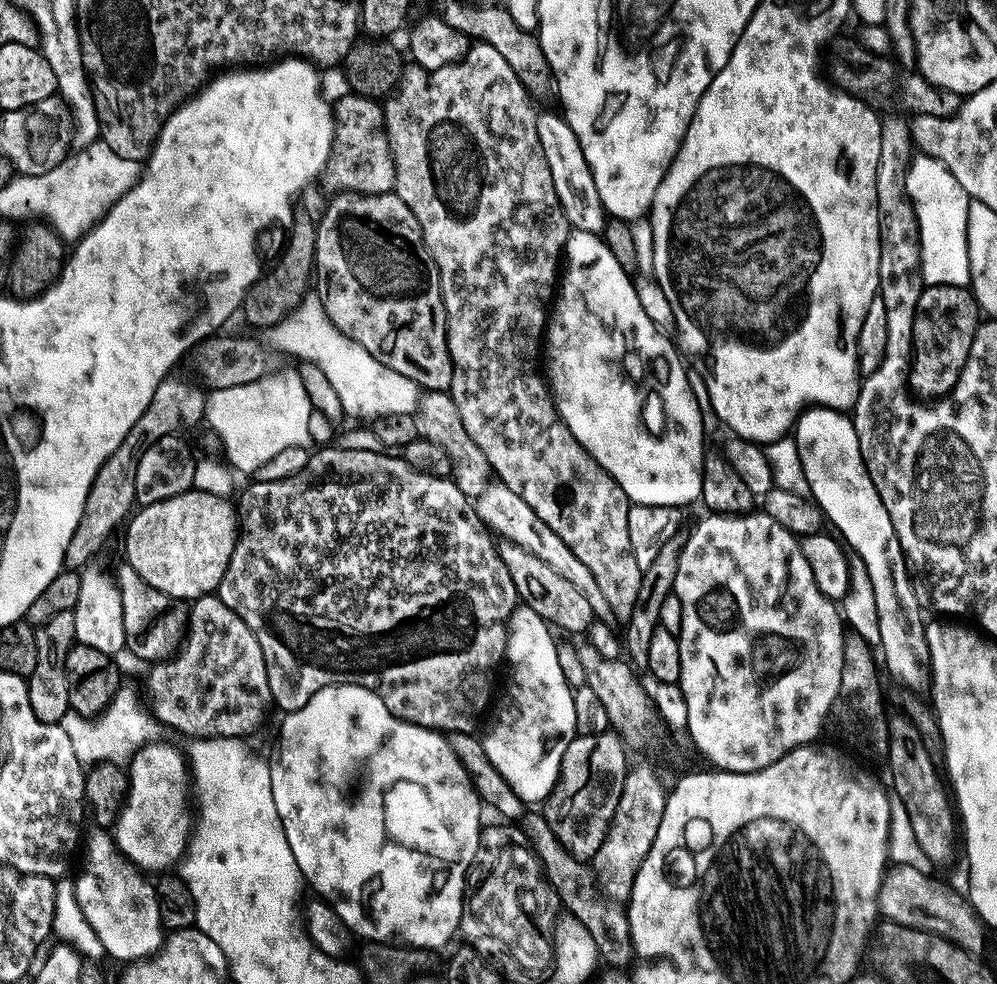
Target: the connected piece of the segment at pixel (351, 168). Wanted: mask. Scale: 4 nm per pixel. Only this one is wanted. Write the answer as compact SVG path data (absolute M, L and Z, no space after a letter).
M347 95L334 104L334 142L322 173L324 188L328 194L391 192L396 186L396 167L384 125L383 107L371 96Z

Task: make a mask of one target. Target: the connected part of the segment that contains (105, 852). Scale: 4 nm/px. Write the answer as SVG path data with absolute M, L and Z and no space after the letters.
M96 831L100 832L87 833L84 865L80 877L74 880L77 906L109 957L123 962L143 960L159 950L166 935L160 922L156 885L124 857L111 831Z

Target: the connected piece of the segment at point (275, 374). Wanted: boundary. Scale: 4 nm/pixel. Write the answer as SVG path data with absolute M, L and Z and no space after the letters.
M273 370L268 375L254 382L246 382L246 386L226 386L211 389L204 398L204 420L217 432L228 454L227 463L237 473L255 474L269 458L274 458L281 450L289 446L308 448L313 443L310 434L310 414L314 411L310 398L306 398L306 386L302 386L299 371L280 372Z

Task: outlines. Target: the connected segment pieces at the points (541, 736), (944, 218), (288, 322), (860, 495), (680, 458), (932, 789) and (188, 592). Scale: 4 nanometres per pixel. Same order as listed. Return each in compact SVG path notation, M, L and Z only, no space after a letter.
M521 603L512 611L512 617L508 619L508 641L504 647L506 668L508 664L508 689L504 692L504 701L501 702L500 709L497 710L496 717L492 720L492 725L490 725L485 732L482 732L486 758L490 758L494 770L498 770L498 774L502 774L502 778L506 778L506 782L510 782L510 790L514 790L514 794L518 794L518 798L524 801L525 805L528 806L540 806L545 803L559 780L563 752L566 750L568 744L577 737L574 716L574 698L572 696L574 690L566 682L566 674L562 674L562 665L558 662L558 652L556 650L558 640L557 637L554 638L552 635L554 635L553 629L541 616L534 614L534 610L530 610L530 606Z
M923 154L911 157L905 176L905 192L917 216L917 230L920 232L919 279L925 285L968 288L972 283L964 247L964 230L968 227L970 201L968 192L962 190L958 178L954 178L954 174L946 170L942 161Z
M312 295L303 297L295 308L294 318L282 319L267 329L268 347L280 354L286 352L298 356L299 361L316 364L318 370L330 378L330 386L334 386L334 394L338 394L345 417L357 416L371 422L386 414L415 413L420 407L420 386L406 378L406 374L398 374L398 370L390 370L390 366L378 362L366 346L358 346L358 342L346 338L346 334L339 332L334 322L330 322L323 299Z
M809 406L801 412L794 425L794 439L798 446L798 458L802 458L802 470L806 470L806 482L811 499L821 513L837 528L839 539L849 549L853 548L855 559L866 566L870 574L870 586L874 586L875 605L878 606L878 634L880 643L878 652L884 655L882 664L903 687L911 690L927 689L930 684L928 666L928 643L924 633L926 617L922 613L922 605L918 602L916 591L912 586L912 577L908 575L908 564L902 554L902 546L898 542L898 534L894 534L894 522L890 522L890 514L886 514L886 506L882 506L882 498L878 498L878 490L874 490L874 482L870 482L870 474L866 470L866 462L862 458L862 450L858 446L858 434L851 415L839 408L822 408Z
M569 231L563 259L566 263L563 265L562 275L558 280L558 291L555 293L554 303L550 308L542 341L542 360L543 363L548 363L546 383L548 391L552 393L552 401L556 403L556 413L562 418L562 422L566 422L566 426L574 434L574 438L578 438L578 442L587 450L590 458L594 458L594 462L598 462L598 466L602 466L602 470L606 470L606 474L610 474L614 478L614 482L618 482L618 486L622 486L626 498L632 504L683 509L684 504L692 504L695 500L697 503L702 496L706 433L698 402L695 401L694 392L690 388L690 383L687 382L687 367L677 345L669 337L662 335L658 326L654 326L654 322L650 322L646 310L642 310L642 302L638 302L633 277L611 254L610 247L605 242L603 235L594 232Z
M903 714L893 715L888 721L887 764L889 770L892 771L893 789L891 788L891 791L905 806L918 844L934 866L946 863L951 858L952 851L955 848L957 851L958 848L954 808L950 803L950 796L942 781L941 773L930 762L930 756L922 744L918 726Z
M189 490L174 498L166 498L162 502L143 505L131 513L127 526L123 557L126 563L146 583L154 586L154 590L166 594L176 602L191 602L200 596L211 596L219 589L238 539L238 512L231 499Z

